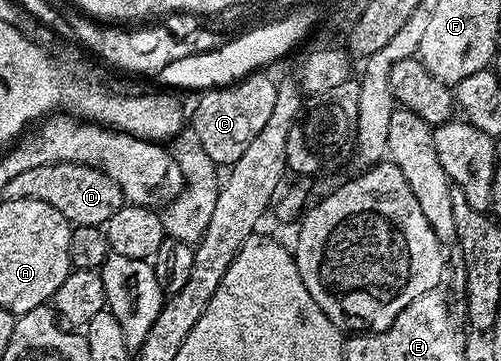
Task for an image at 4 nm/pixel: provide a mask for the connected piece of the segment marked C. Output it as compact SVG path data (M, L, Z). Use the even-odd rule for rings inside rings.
M255 72L231 85L219 86L205 91L194 110L192 128L196 136L200 136L200 144L204 144L204 152L212 156L219 167L229 168L240 155L256 140L260 128L270 117L272 107L276 105L278 82L265 78L265 73Z

